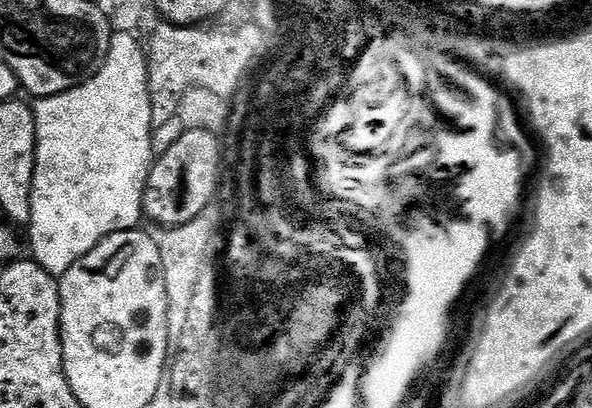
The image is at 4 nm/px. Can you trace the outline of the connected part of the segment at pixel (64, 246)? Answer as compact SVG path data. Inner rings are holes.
M115 31L111 38L107 61L94 78L88 79L87 82L79 84L70 91L64 91L60 95L39 97L32 107L36 122L36 165L32 183L32 222L27 225L26 232L28 232L29 242L32 243L31 259L35 260L37 264L41 264L51 276L59 278L66 274L66 270L70 270L70 266L74 266L74 262L78 262L86 254L90 254L90 250L94 250L94 246L98 246L98 242L102 242L102 238L115 232L133 231L139 225L136 223L144 216L144 191L148 185L148 175L152 172L154 163L154 151L152 152L154 125L151 122L147 53L143 43L132 32Z

